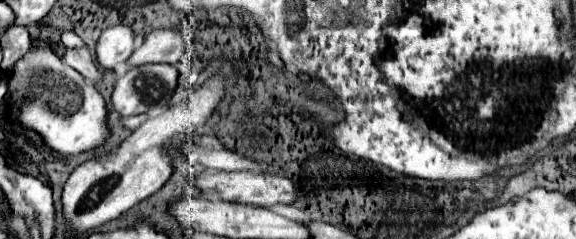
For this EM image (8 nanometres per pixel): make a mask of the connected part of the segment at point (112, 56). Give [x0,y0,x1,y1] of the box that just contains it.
[96,26,134,70]

